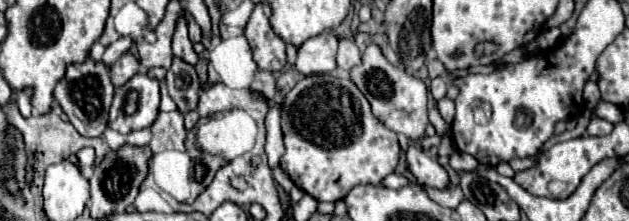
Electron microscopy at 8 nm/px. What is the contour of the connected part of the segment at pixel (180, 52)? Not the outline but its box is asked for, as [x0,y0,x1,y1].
[173,16,197,64]

